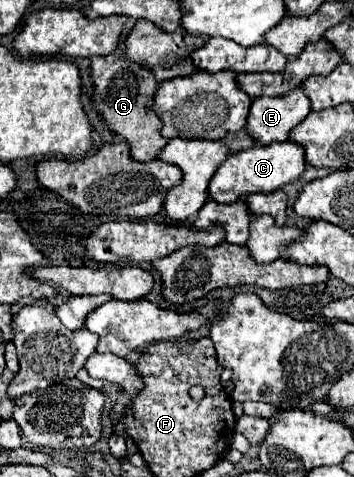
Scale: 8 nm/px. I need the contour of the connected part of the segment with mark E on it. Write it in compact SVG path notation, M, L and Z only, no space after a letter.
M295 89L283 97L257 97L251 103L245 131L259 145L289 139L289 131L307 117L311 103L303 89Z

